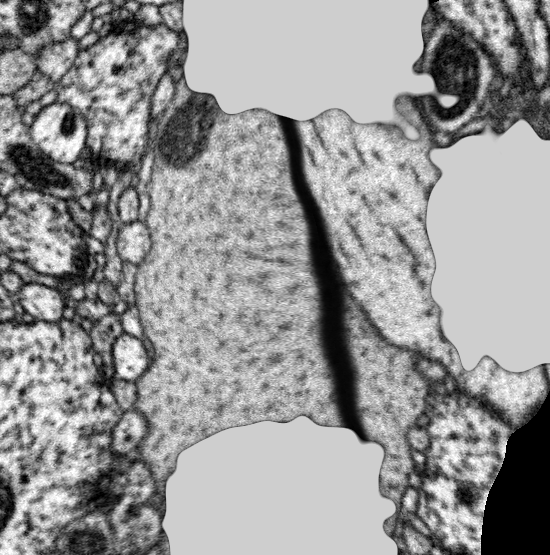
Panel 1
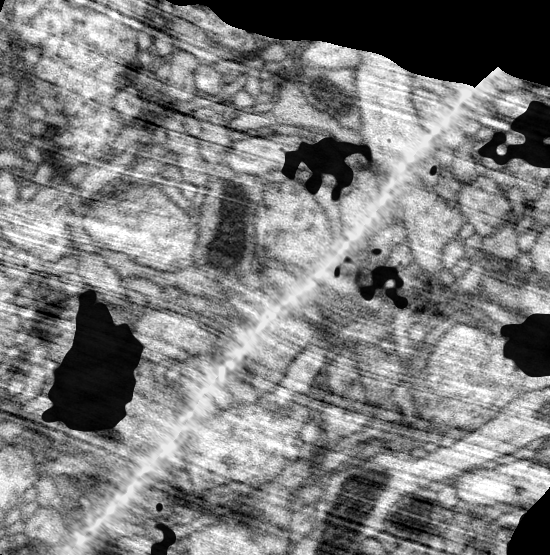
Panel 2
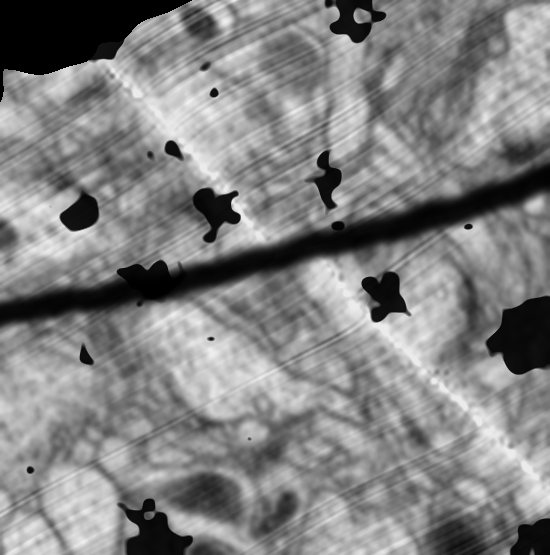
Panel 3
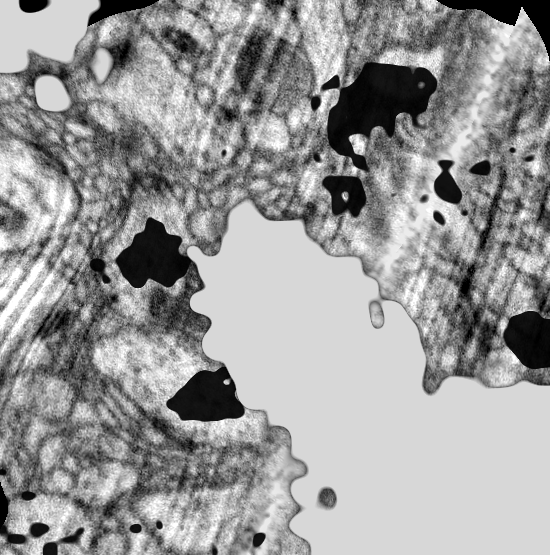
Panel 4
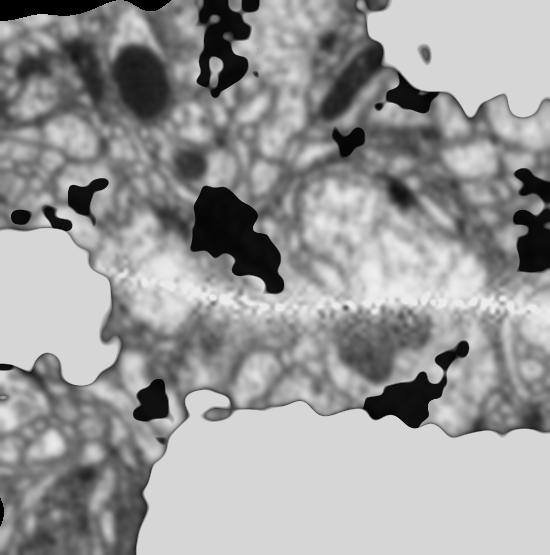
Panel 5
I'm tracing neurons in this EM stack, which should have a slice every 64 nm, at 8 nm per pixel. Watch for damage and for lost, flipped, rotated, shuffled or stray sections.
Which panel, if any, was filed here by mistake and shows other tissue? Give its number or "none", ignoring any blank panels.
1

